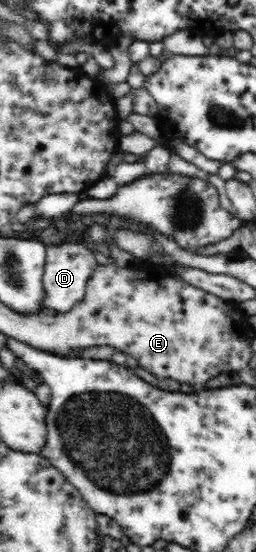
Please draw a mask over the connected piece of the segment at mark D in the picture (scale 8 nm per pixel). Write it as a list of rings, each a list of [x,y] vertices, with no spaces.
[[[64,242],[62,246],[48,246],[45,250],[45,267],[42,277],[44,298],[42,307],[50,315],[60,315],[70,312],[85,296],[87,280],[99,265],[94,252],[82,242]]]

